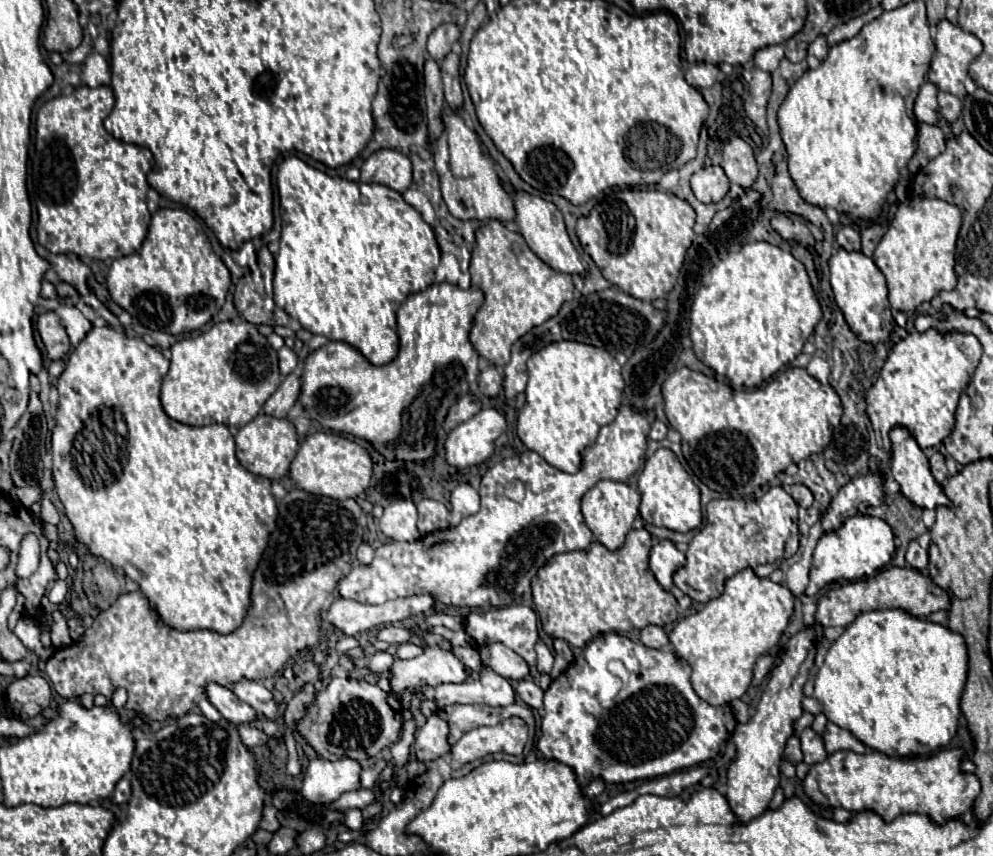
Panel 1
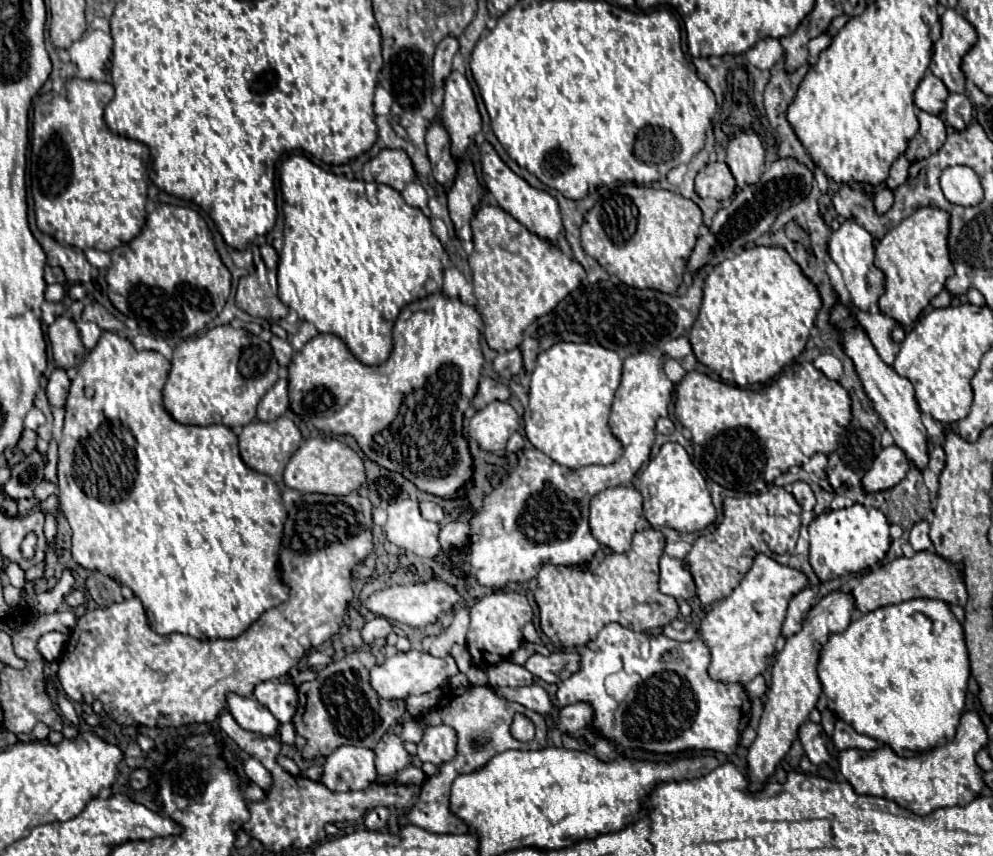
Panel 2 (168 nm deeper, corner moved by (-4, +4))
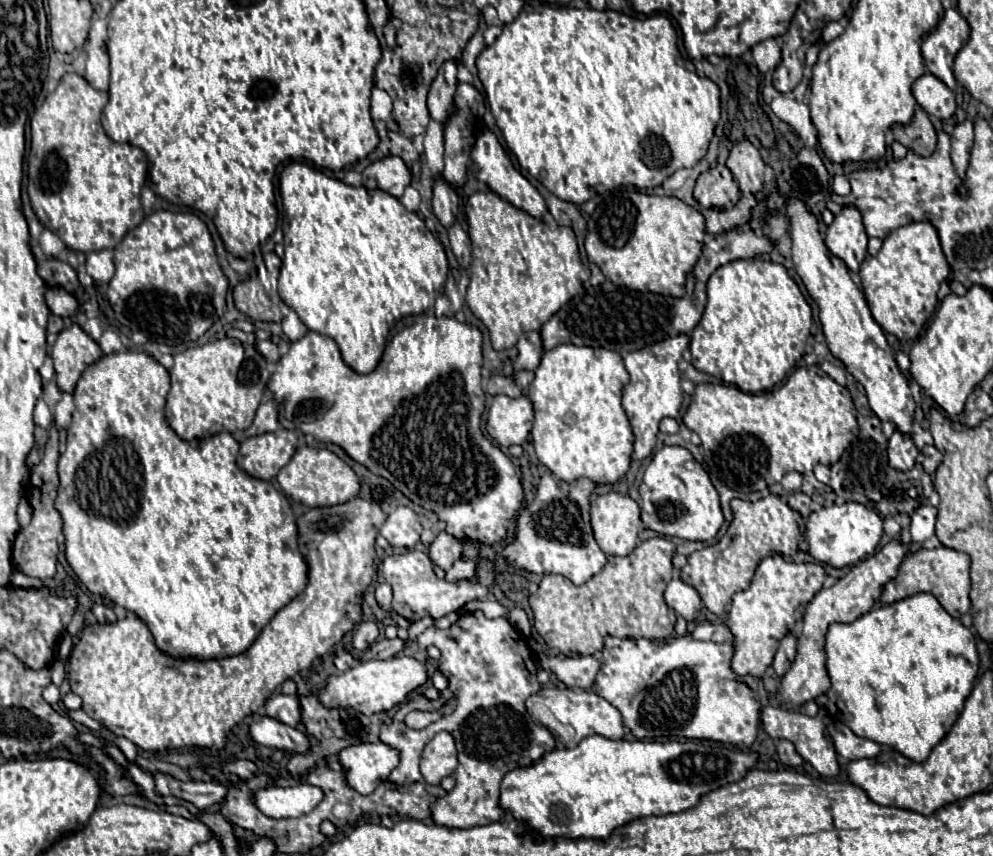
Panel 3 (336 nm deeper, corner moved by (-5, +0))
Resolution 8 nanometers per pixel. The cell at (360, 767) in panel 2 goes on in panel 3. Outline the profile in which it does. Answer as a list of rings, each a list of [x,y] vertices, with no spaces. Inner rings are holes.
[[[383,741],[349,745],[341,751],[341,765],[347,769],[347,783],[367,795],[399,765],[399,751]]]

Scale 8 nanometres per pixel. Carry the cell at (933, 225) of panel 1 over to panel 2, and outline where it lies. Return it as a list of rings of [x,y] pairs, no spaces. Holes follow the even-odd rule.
[[[920,207],[882,237],[876,247],[876,265],[884,271],[886,277],[886,293],[878,301],[884,315],[890,315],[904,327],[910,327],[928,307],[930,299],[944,289],[946,279],[954,275],[948,253],[948,233],[948,211],[938,207]]]

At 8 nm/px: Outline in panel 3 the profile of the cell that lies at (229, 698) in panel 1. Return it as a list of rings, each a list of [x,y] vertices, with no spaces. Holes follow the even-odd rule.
[[[259,717],[253,725],[251,725],[251,737],[265,747],[271,749],[281,749],[281,751],[289,751],[289,753],[309,753],[311,751],[311,743],[307,733],[293,729],[289,725],[283,725],[271,717]]]

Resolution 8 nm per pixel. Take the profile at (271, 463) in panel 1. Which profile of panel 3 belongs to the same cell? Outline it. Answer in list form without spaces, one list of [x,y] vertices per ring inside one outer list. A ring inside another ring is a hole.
[[[279,427],[273,433],[249,437],[241,443],[239,465],[255,479],[269,481],[293,457],[297,449],[297,435]]]

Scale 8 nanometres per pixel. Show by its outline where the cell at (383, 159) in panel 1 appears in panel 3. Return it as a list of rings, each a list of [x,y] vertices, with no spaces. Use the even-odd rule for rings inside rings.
[[[385,157],[363,171],[363,185],[367,189],[381,189],[393,197],[401,197],[409,181],[409,169],[399,157]]]

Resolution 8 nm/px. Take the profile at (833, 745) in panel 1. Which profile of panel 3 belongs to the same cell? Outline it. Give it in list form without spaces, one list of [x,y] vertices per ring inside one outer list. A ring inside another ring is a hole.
[[[831,723],[827,729],[835,743],[837,753],[849,761],[863,757],[877,757],[881,751],[881,747],[875,741],[857,737],[845,723]]]

